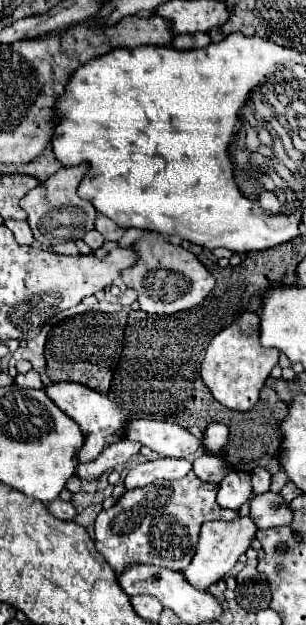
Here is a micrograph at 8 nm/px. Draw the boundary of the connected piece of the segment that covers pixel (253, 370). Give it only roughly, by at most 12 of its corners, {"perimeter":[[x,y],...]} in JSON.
{"perimeter":[[244,312],[218,332],[202,380],[226,408],[258,402],[280,352]]}

